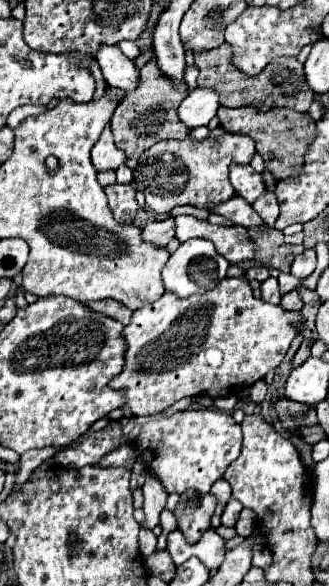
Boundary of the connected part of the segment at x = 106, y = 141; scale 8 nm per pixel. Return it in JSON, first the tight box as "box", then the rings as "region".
{"box":[92,125,128,171],"region":[[[110,125],[104,127],[98,143],[92,147],[92,163],[98,171],[106,171],[106,169],[118,169],[120,165],[124,165],[128,159],[126,155],[116,149],[114,139],[112,139],[112,129]]]}

